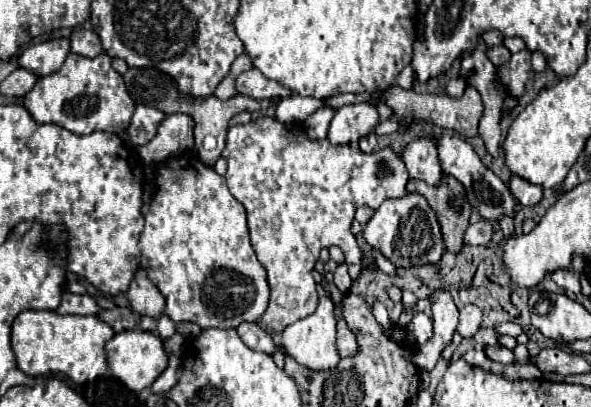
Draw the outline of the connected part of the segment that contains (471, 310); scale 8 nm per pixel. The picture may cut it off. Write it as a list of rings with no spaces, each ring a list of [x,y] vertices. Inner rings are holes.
[[[466,305],[460,309],[460,321],[456,331],[462,337],[472,337],[482,325],[482,311],[476,305]]]

